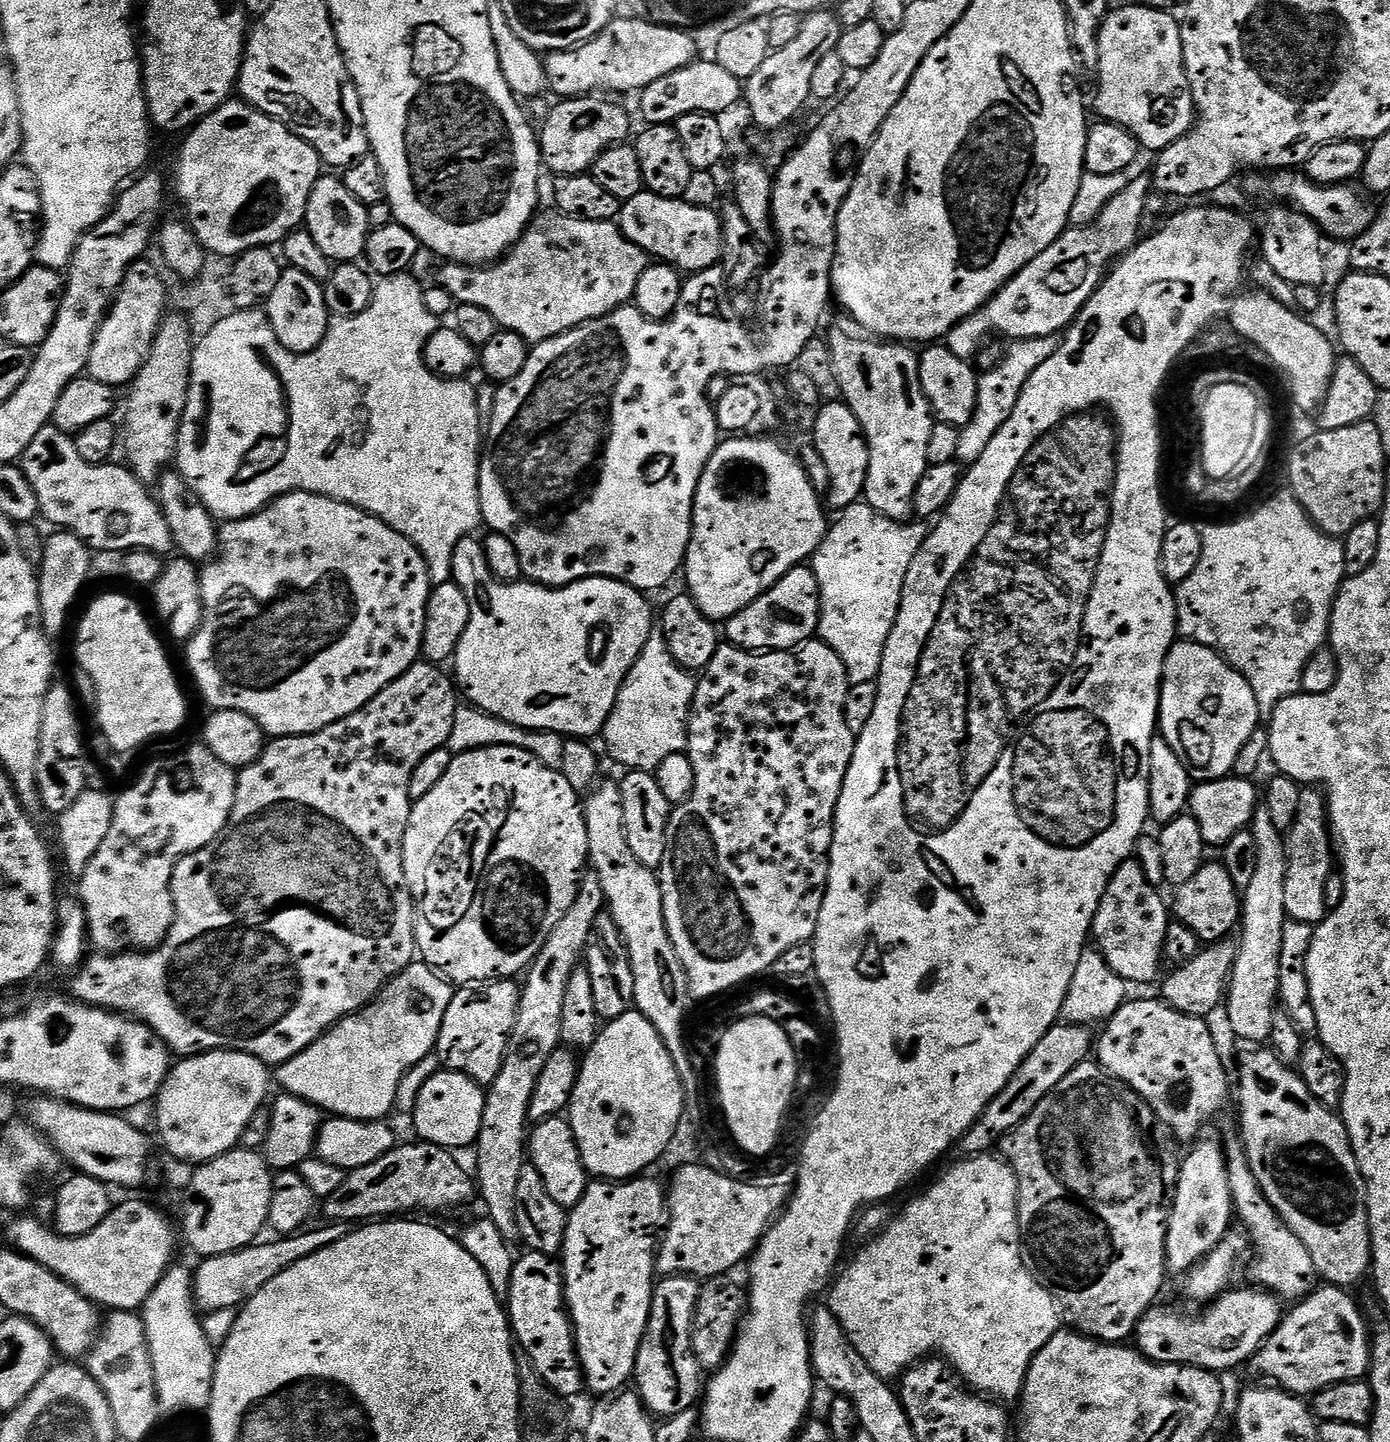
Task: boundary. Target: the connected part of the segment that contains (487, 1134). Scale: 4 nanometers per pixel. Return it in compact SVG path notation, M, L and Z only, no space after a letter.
M594 874L581 875L574 906L570 906L570 910L562 914L562 922L558 922L558 926L550 930L550 938L546 938L542 950L523 977L520 1005L508 1039L506 1058L502 1062L502 1070L498 1070L498 1078L494 1078L494 1082L486 1088L482 1130L474 1145L474 1184L478 1189L478 1196L484 1199L484 1204L488 1207L487 1219L498 1226L502 1238L509 1242L520 1240L518 1178L522 1178L526 1163L526 1133L530 1128L528 1111L531 1098L546 1062L556 1048L561 1047L562 1002L566 999L566 986L570 983L570 974L581 967L588 939L594 930L594 922L605 908L602 882Z

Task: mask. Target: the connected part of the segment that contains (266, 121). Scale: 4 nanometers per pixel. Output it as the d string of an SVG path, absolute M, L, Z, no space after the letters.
M229 98L219 108L215 108L209 116L204 117L199 124L195 125L184 138L184 145L180 148L180 157L176 160L176 192L180 195L185 210L188 211L186 219L192 226L192 233L200 239L200 244L205 253L235 258L242 255L243 252L249 252L255 248L276 246L283 242L291 232L297 231L304 224L304 215L306 214L306 206L310 202L310 194L322 175L322 161L320 155L302 138L294 135L281 120L270 118L266 113L258 111L252 105L245 104L243 99Z

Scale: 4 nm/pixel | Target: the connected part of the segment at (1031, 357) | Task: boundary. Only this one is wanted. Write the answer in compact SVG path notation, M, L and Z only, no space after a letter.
M1059 335L1054 336L1043 336L1042 338L1030 338L1029 340L1013 340L1007 346L1008 350L1003 353L1002 359L999 364L996 365L995 368L992 368L988 371L981 371L979 373L978 379L976 381L976 385L978 386L978 398L976 399L976 412L972 415L970 422L965 428L959 429L960 433L960 441L958 442L958 454L956 455L956 460L962 462L965 460L965 465L971 466L976 463L976 459L982 455L982 453L986 450L986 446L990 446L990 442L998 433L1000 433L1001 428L1003 428L1004 423L1008 421L1010 418L1010 414L1014 414L1014 406L1018 406L1018 402L1020 401L1020 395L1022 394L1022 390L1025 386L1030 382L1030 374L1034 374L1034 370L1038 370L1038 366L1042 366L1044 362L1050 359L1050 357L1055 354L1055 352L1059 351L1060 345L1062 343L1061 337Z

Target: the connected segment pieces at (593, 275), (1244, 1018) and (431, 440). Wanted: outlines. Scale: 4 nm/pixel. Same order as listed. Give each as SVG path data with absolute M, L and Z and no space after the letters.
M551 211L552 212L546 213L545 216L543 216L543 214L537 215L532 223L529 224L526 231L520 235L520 241L512 245L499 260L483 266L458 264L455 262L441 263L440 273L437 274L435 283L439 285L439 287L445 288L457 305L469 304L470 306L482 306L482 310L490 310L490 314L494 314L497 325L499 325L503 331L518 334L532 346L541 344L543 340L549 340L555 336L560 336L564 332L569 332L572 328L577 328L583 324L589 324L592 320L597 320L606 314L610 314L616 308L625 307L625 305L635 297L639 279L642 278L644 269L647 268L650 263L649 257L641 248L634 246L634 242L630 242L625 238L619 223L610 220L584 220L580 216L565 216L559 211Z
M1264 802L1257 803L1250 831L1254 838L1254 846L1258 854L1258 862L1254 862L1254 879L1242 892L1242 907L1238 925L1238 951L1236 962L1232 967L1232 978L1226 993L1226 1009L1228 1008L1228 1024L1236 1036L1244 1040L1267 1041L1272 1032L1272 1019L1278 1009L1280 983L1278 970L1282 958L1282 926L1288 919L1286 914L1286 850L1284 849L1284 832L1281 825L1272 820L1271 812Z
M399 272L399 274L397 274L397 276L386 276L386 277L383 277L383 278L380 278L380 279L377 279L377 280L376 280L376 293L375 293L375 294L374 294L374 298L373 298L373 299L372 299L372 305L370 305L370 307L368 307L368 308L367 308L367 310L366 310L366 311L364 311L364 312L353 312L353 313L351 313L351 314L340 314L340 315L337 315L337 316L336 316L336 317L335 317L335 319L333 319L333 320L332 320L332 321L331 321L331 323L329 323L329 325L328 325L328 333L326 333L326 335L325 335L325 336L324 336L324 337L323 337L323 338L322 338L322 342L321 342L321 343L320 343L320 344L319 344L319 346L317 346L317 348L315 348L315 350L314 350L314 351L313 351L313 352L291 352L291 351L290 351L290 350L286 350L286 346L282 346L282 342L278 342L278 338L277 338L277 337L276 337L276 335L275 335L275 334L274 334L274 330L273 330L273 329L272 329L272 323L270 323L270 322L269 322L269 320L268 320L268 314L267 314L267 311L264 311L264 310L238 310L238 311L237 311L237 312L235 312L235 313L234 313L234 314L230 314L230 318L222 318L222 322L218 322L218 326L214 326L214 330L210 330L210 334L206 334L206 335L205 335L205 336L202 336L202 337L199 337L199 340L198 340L198 343L197 343L197 344L196 344L196 345L195 345L195 348L194 348L194 351L193 351L193 353L192 353L192 373L191 373L191 374L190 374L190 386L189 386L189 387L188 387L188 401L187 401L187 402L186 402L186 410L185 410L185 411L184 411L184 417L183 417L183 418L182 418L182 419L180 419L180 433L179 433L179 434L178 434L178 442L177 442L177 443L176 443L176 454L175 454L175 457L174 457L174 464L175 464L175 467L176 467L176 468L177 468L177 469L178 469L178 470L179 470L179 472L180 472L180 473L181 473L181 474L183 474L183 475L184 475L184 477L185 477L185 478L187 478L187 480L188 480L188 484L189 484L189 486L191 486L191 488L192 488L192 489L193 489L193 490L195 490L195 492L196 492L196 493L197 493L197 494L198 494L198 498L202 498L202 502L203 502L203 503L204 503L204 505L206 505L206 507L208 507L208 509L210 509L210 511L211 511L211 512L212 512L212 515L213 515L213 516L215 516L215 517L216 517L216 519L217 519L217 521L220 521L220 522L227 522L227 521L229 521L229 520L241 520L241 519L242 519L242 518L246 518L246 517L247 517L247 516L253 516L253 515L254 515L254 513L256 513L256 512L261 512L261 510L262 510L262 509L264 509L264 507L266 507L266 506L267 506L267 504L271 504L271 503L272 503L272 501L274 501L274 500L276 500L276 499L277 499L277 498L278 498L278 497L280 497L280 496L285 496L285 494L286 494L286 493L288 493L288 492L313 492L313 493L314 493L314 494L318 494L318 495L319 495L319 496L325 496L325 497L326 497L326 498L334 498L334 499L335 499L335 500L338 500L338 501L340 501L340 502L346 502L346 503L347 503L347 504L353 504L353 505L354 505L354 506L358 506L358 507L359 507L359 508L360 508L360 509L362 509L362 510L363 510L363 511L364 511L364 512L368 512L368 513L369 513L369 514L371 514L371 515L372 515L372 516L376 516L376 517L378 517L378 519L379 519L379 520L381 520L381 521L382 521L382 522L386 522L386 523L387 523L387 524L388 524L388 525L389 525L389 526L391 526L391 528L393 528L393 529L394 529L394 530L398 530L398 534L402 534L402 535L403 535L403 536L405 536L405 537L406 537L406 538L407 538L407 540L408 540L408 541L410 541L410 542L411 542L411 544L413 544L413 546L415 546L415 547L416 547L416 549L417 549L417 550L418 550L418 551L419 551L419 552L420 552L420 553L421 553L421 554L422 554L422 555L424 555L424 560L425 560L425 562L427 562L427 563L428 563L428 569L429 569L429 570L430 570L430 574L431 574L431 575L432 575L432 583L433 583L433 585L438 585L438 584L446 584L446 583L449 583L449 581L451 581L451 580L452 580L452 567L453 567L453 566L454 566L454 546L458 546L458 542L462 542L462 538L466 538L466 537L467 537L467 536L471 536L471 535L473 535L473 533L475 533L475 532L476 532L476 531L477 531L477 530L476 530L476 529L475 529L475 528L476 528L476 527L478 527L478 526L479 526L479 527L481 527L481 524L482 524L482 521L481 521L481 519L480 519L480 458L481 458L481 455L482 455L482 420L481 420L481 424L480 424L480 404L479 404L479 402L478 402L478 396L477 396L477 394L476 394L476 392L475 392L475 390L474 390L474 388L473 388L473 386L472 386L472 385L471 385L471 384L470 384L470 383L469 383L469 382L470 382L470 380L469 380L469 379L466 379L466 378L459 378L459 377L443 377L443 376L439 376L439 375L437 375L437 373L436 373L436 372L432 372L432 371L431 371L431 370L430 370L430 369L429 369L429 367L428 367L428 366L426 366L426 362L425 362L425 361L424 361L424 347L425 347L425 346L426 346L426 345L428 345L428 342L429 342L429 339L430 339L430 337L432 337L432 336L433 336L433 335L434 335L434 334L435 334L435 333L436 333L436 331L437 331L437 329L438 329L438 328L439 328L439 327L440 327L440 320L439 320L439 317L436 317L436 316L435 316L435 315L434 315L434 314L431 314L431 312L430 312L430 310L427 310L427 309L426 309L426 298L425 298L425 297L424 297L424 293L425 293L425 291L426 291L426 288L425 288L425 285L423 285L423 286L422 286L422 285L420 285L420 284L419 284L419 282L418 282L418 281L416 281L416 280L415 280L415 278L414 278L414 277L412 277L412 274L409 274L409 273L408 273L408 272Z

